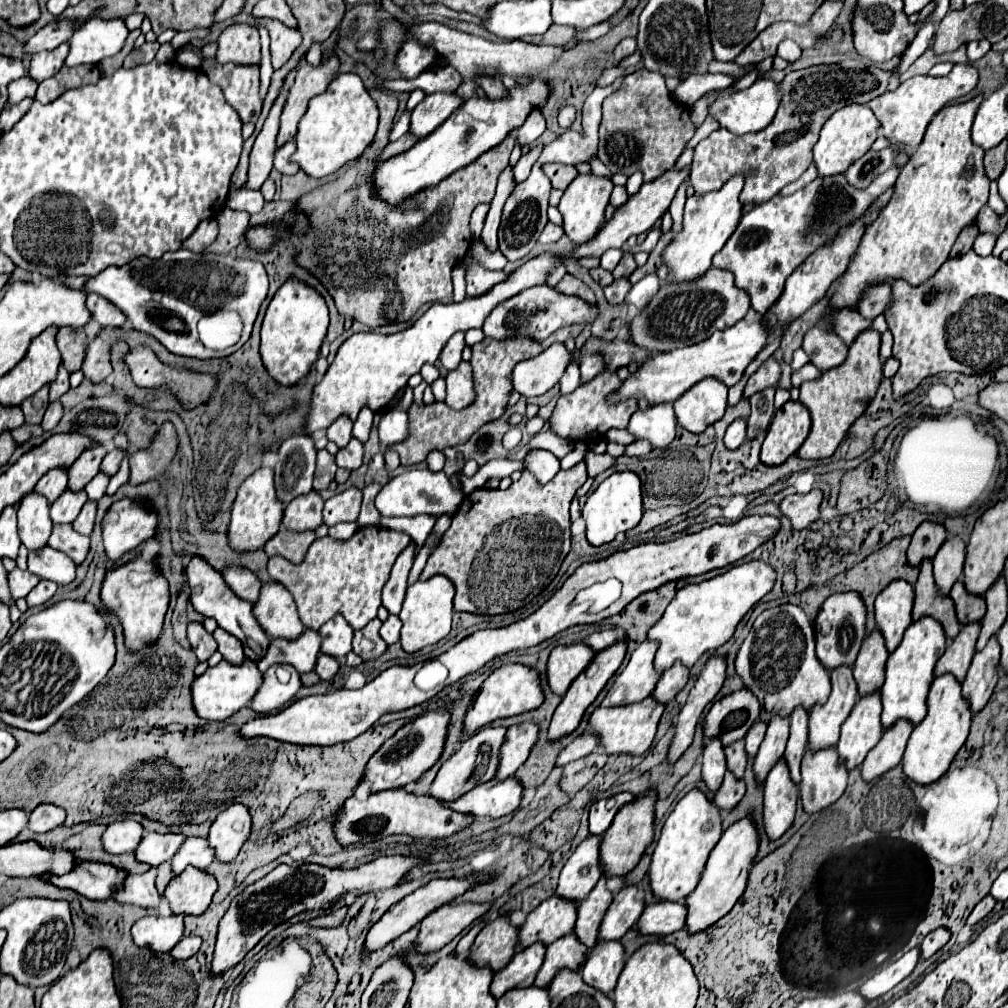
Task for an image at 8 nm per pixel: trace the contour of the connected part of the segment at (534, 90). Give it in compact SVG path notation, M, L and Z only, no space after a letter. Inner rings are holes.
M531 82L527 86L517 86L509 90L509 96L503 100L485 100L475 98L465 102L451 114L435 132L419 140L407 152L401 152L385 162L379 162L371 174L371 188L377 200L387 202L397 208L407 198L415 196L421 190L437 186L441 180L451 176L455 170L471 164L483 152L497 146L511 130L519 128L533 106L543 106L547 100L547 86L541 82Z

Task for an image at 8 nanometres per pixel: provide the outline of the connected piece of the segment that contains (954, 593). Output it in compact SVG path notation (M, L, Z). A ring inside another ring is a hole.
M955 582L951 588L951 598L957 608L957 618L961 624L981 620L985 616L985 596L981 594L969 594L963 582Z

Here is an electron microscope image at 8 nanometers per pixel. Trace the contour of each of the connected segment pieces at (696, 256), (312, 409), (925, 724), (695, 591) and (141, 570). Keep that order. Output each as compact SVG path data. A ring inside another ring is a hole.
M733 176L725 186L717 192L709 194L693 194L687 198L683 228L675 234L675 238L665 246L661 258L669 268L669 282L693 282L699 280L709 268L711 258L723 248L727 238L735 232L735 226L741 218L741 202L739 192L743 188L743 176Z
M545 252L539 254L531 260L527 260L523 266L519 266L517 270L513 270L507 280L495 284L491 290L487 290L481 296L467 296L463 302L449 302L449 304L441 304L435 302L413 326L409 326L407 330L395 332L395 334L375 334L375 332L361 332L361 334L353 334L351 338L347 338L341 348L337 350L335 360L331 362L327 374L323 376L323 380L313 388L311 394L311 406L309 406L309 414L305 418L305 430L309 434L313 434L315 430L325 430L335 418L339 418L339 414L347 414L351 416L351 420L357 418L359 410L367 404L371 404L371 410L379 410L383 406L389 404L389 400L395 396L395 392L403 386L407 386L409 376L413 376L415 372L421 370L421 366L425 362L435 362L443 350L443 346L447 344L447 340L463 330L467 332L469 328L481 328L485 318L491 314L491 310L509 300L511 296L519 294L525 288L531 288L535 284L547 282L549 272L557 266L563 264L563 256L555 254L555 252Z
M941 674L933 680L929 698L927 698L927 716L915 726L905 756L903 770L917 784L929 784L941 778L949 764L953 762L957 750L965 744L971 726L971 706L969 700L961 694L961 684L953 674Z
M753 560L735 564L727 572L703 580L699 584L685 584L675 594L661 620L647 634L649 640L659 642L657 656L653 662L655 670L663 672L675 660L679 660L685 668L691 668L703 652L715 650L721 644L725 644L733 636L739 620L749 612L749 608L757 604L773 588L773 582L773 568L761 560Z
M131 560L117 566L105 576L101 588L101 600L105 608L119 620L125 636L127 650L143 650L145 642L157 642L163 630L163 618L169 608L169 586L157 564L145 560Z

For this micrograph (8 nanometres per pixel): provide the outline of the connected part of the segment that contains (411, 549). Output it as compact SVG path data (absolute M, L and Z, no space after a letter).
M411 540L411 544L397 556L397 562L391 570L391 578L383 588L383 606L389 610L389 614L399 614L401 610L405 588L407 588L407 576L413 566L415 552L417 552L417 544Z

